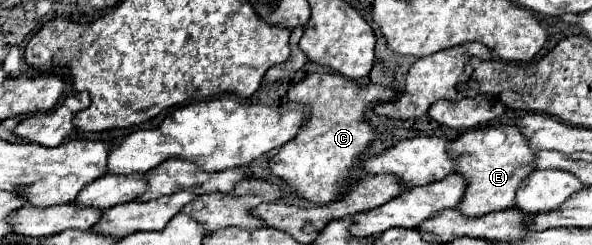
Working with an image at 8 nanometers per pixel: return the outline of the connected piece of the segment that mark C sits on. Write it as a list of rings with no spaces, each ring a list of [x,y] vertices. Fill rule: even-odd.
[[[311,73],[309,77],[305,77],[297,85],[293,85],[287,91],[285,99],[309,105],[311,107],[311,117],[309,117],[305,129],[301,129],[295,135],[295,139],[291,139],[291,143],[285,143],[279,149],[279,153],[271,157],[269,167],[277,177],[285,179],[307,201],[317,203],[317,205],[335,201],[349,187],[351,171],[353,171],[353,165],[359,159],[359,155],[363,151],[367,151],[369,145],[377,139],[375,127],[365,117],[365,111],[367,111],[369,103],[373,103],[373,99],[395,99],[395,91],[389,89],[389,87],[383,87],[383,85],[375,85],[375,83],[359,85],[357,81],[351,81],[351,79],[347,79],[339,73]]]

